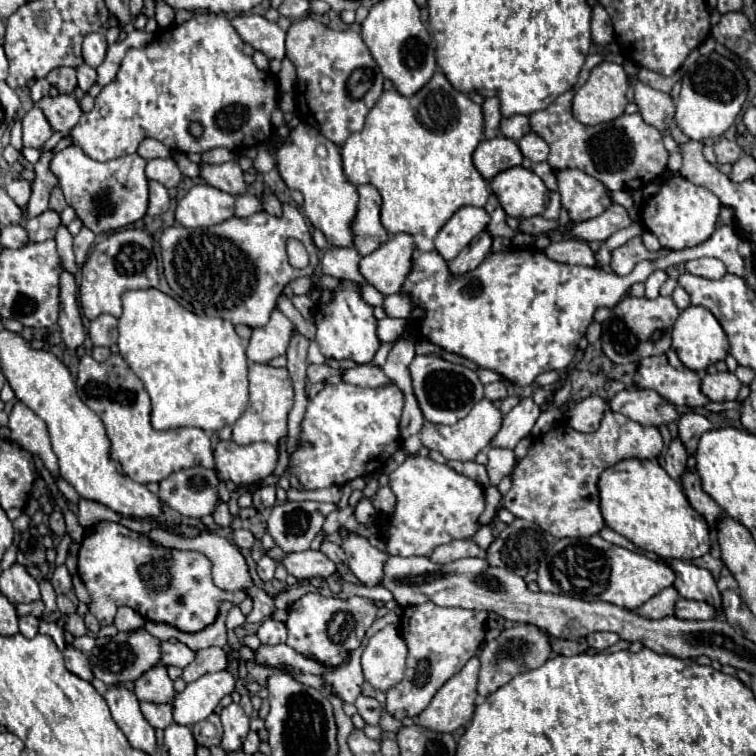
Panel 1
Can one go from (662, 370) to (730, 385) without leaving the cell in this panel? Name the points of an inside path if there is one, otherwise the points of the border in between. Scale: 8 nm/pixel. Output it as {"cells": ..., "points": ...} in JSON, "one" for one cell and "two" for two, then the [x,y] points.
{"cells":"two","points":[[703,374],[701,380],[701,390],[703,390],[703,392],[712,401]]}

